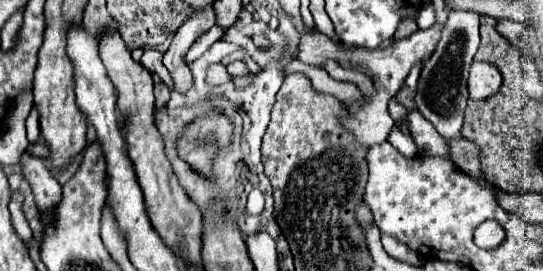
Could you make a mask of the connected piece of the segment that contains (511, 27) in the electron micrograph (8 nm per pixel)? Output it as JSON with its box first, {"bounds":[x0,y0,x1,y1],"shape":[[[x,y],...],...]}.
{"bounds":[498,19,524,45],"shape":[[[500,19],[498,31],[500,31],[504,37],[508,37],[514,45],[518,45],[520,35],[522,35],[522,31],[524,31],[524,25],[522,25],[522,23],[516,23],[516,21],[512,21],[512,19]]]}

